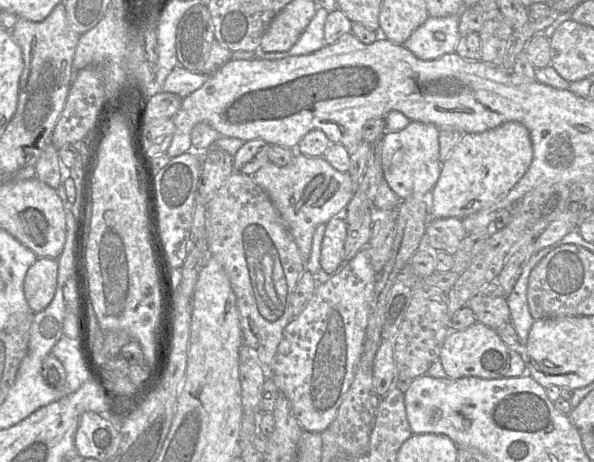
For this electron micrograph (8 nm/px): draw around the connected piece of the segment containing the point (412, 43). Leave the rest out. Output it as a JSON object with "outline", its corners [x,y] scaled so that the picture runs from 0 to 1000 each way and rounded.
{"outline":[[[722,35],[678,97],[710,130],[731,130],[747,117],[766,113],[776,82],[773,35]]]}

